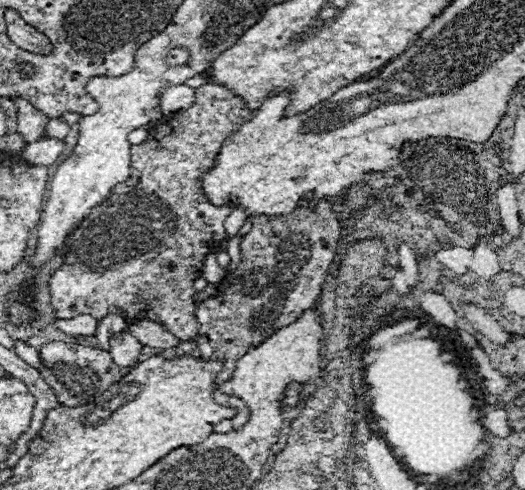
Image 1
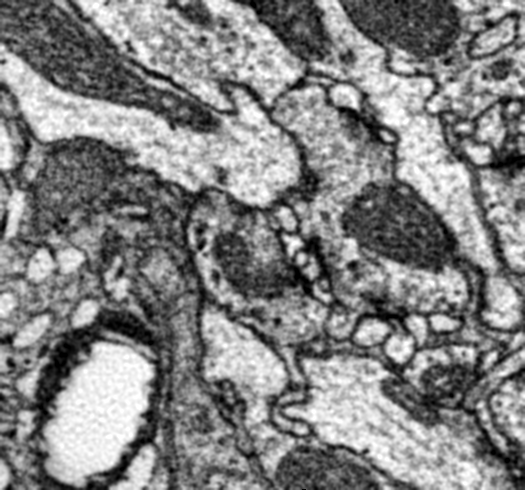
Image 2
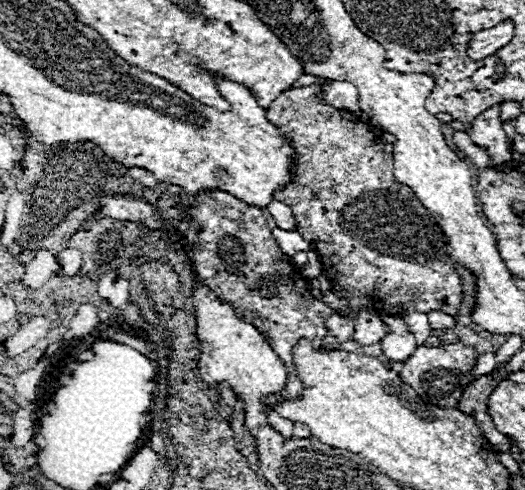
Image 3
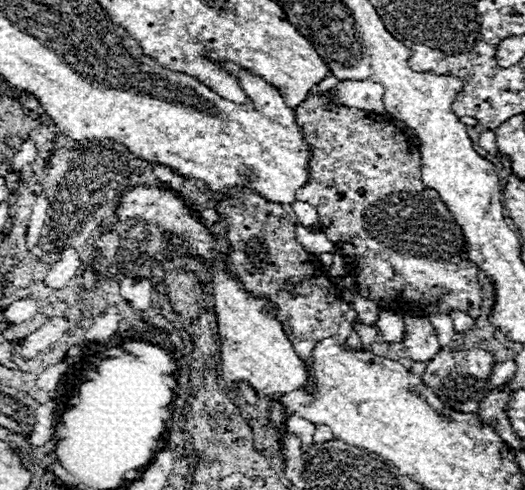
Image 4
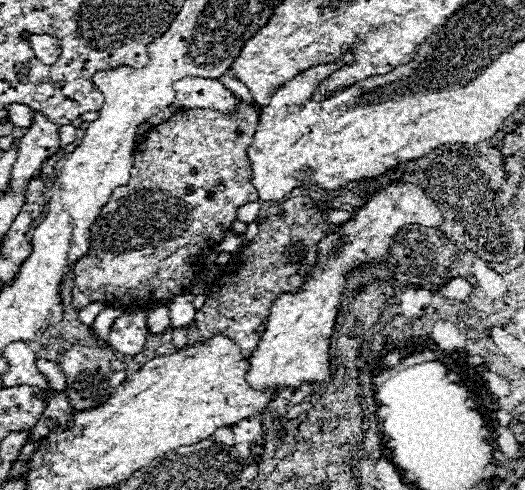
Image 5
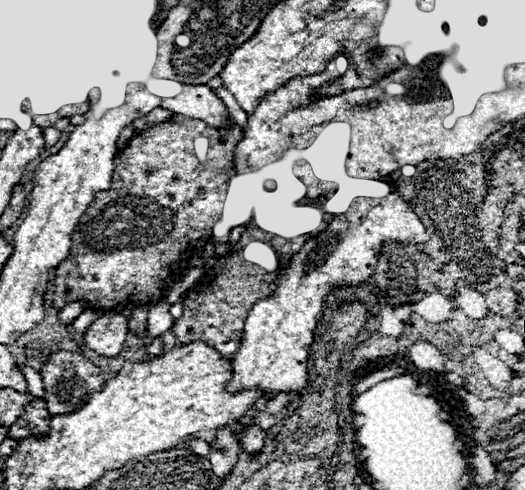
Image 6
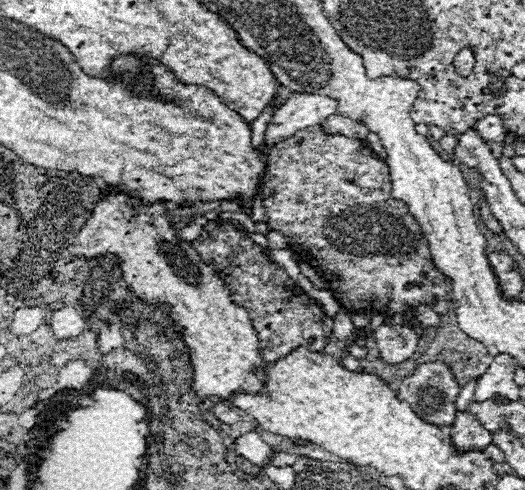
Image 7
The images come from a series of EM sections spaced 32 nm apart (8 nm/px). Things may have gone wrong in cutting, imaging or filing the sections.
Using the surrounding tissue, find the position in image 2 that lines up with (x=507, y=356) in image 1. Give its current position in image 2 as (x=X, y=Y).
(x=17, y=356)

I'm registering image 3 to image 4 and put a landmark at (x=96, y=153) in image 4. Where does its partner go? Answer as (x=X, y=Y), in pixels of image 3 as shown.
(x=68, y=157)

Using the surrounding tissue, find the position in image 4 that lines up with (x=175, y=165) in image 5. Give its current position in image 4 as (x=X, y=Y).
(x=376, y=167)

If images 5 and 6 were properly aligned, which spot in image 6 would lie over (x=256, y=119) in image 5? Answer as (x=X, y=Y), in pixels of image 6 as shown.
(x=239, y=127)

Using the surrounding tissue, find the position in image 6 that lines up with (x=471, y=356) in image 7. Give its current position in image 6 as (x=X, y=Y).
(x=32, y=348)

